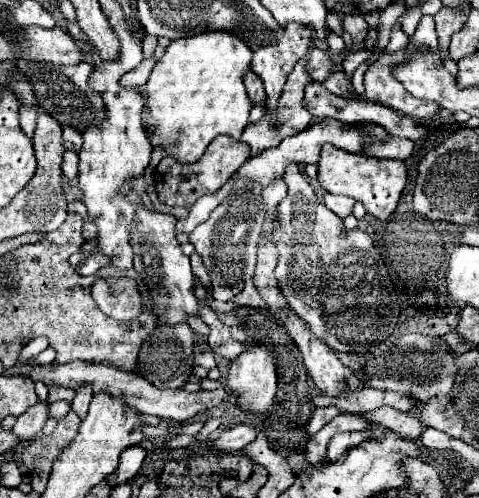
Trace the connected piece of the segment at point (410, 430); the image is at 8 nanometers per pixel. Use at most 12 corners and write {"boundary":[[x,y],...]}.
{"boundary":[[376,409],[364,415],[404,439],[420,439],[422,423],[414,415]]}

